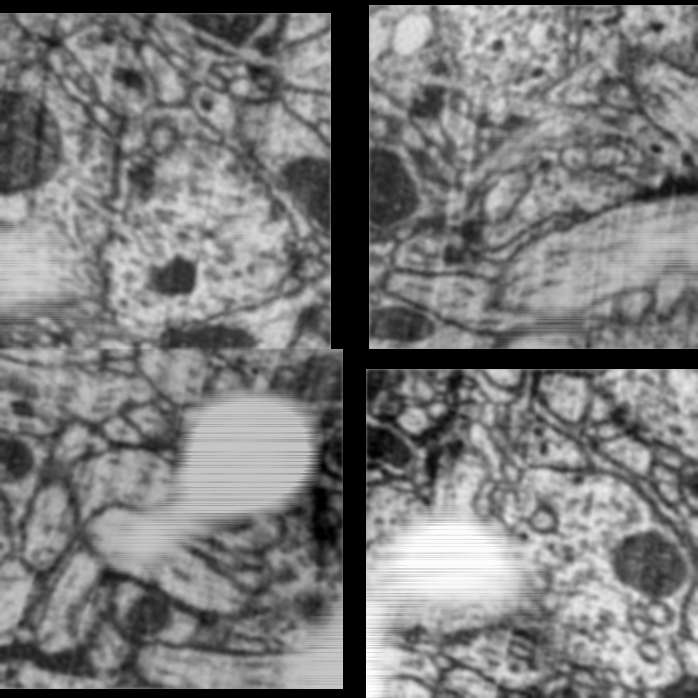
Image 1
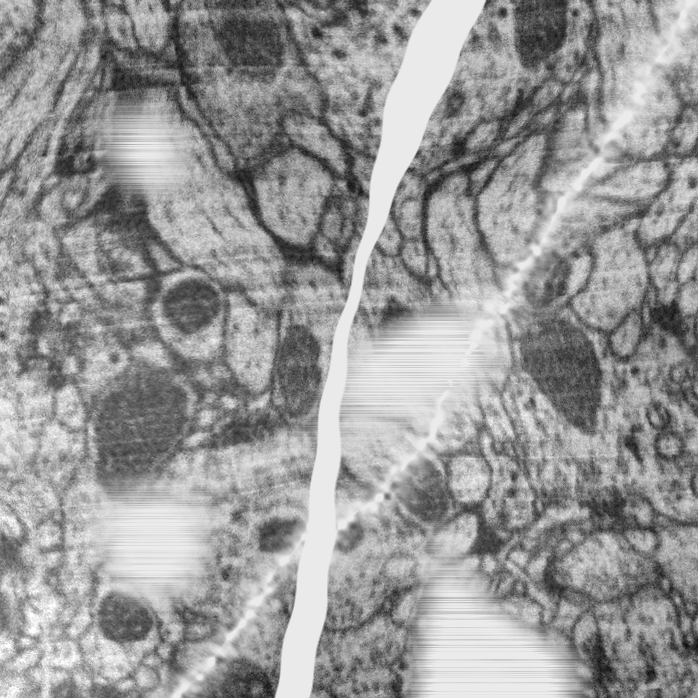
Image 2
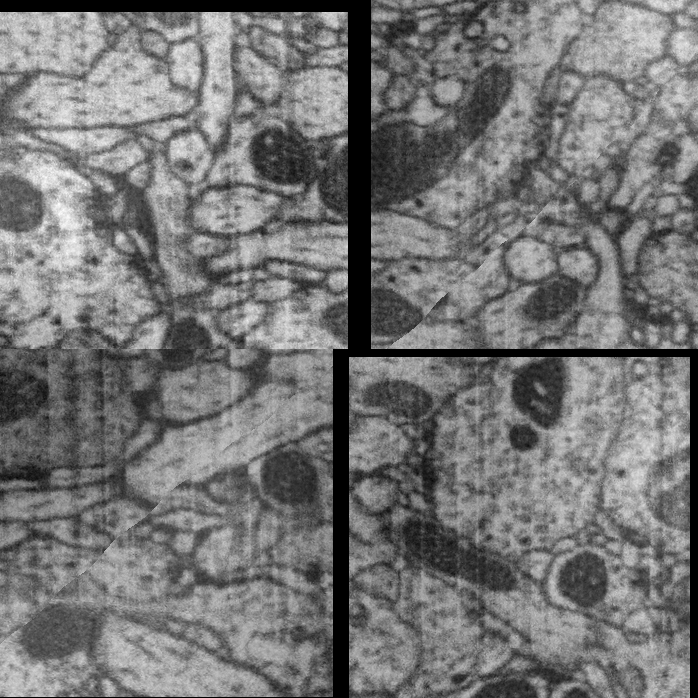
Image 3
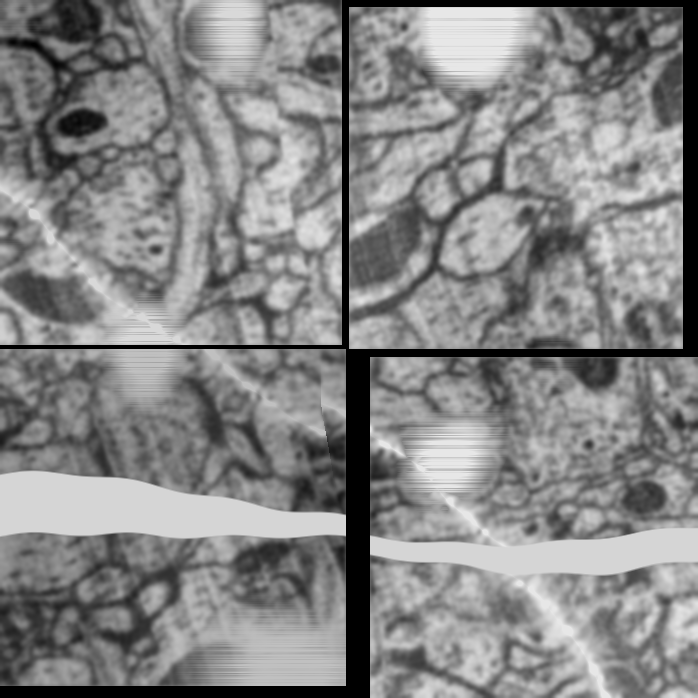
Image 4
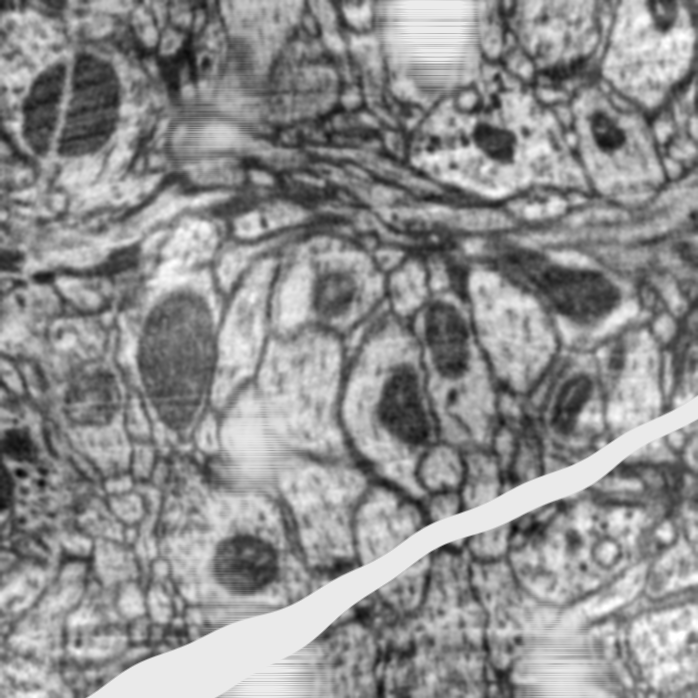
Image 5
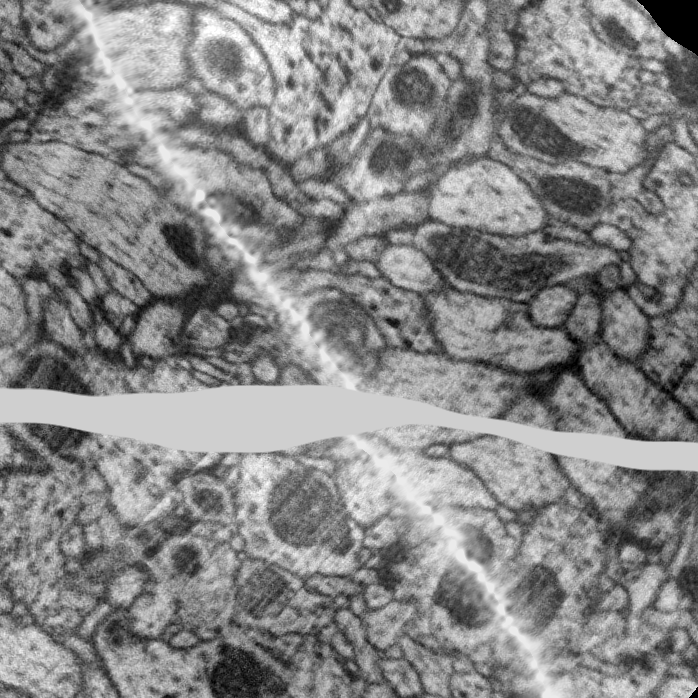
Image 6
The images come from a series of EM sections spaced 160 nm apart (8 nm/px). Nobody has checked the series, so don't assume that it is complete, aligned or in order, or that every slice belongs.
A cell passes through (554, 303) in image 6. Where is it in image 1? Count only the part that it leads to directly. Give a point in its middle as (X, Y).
(568, 399)

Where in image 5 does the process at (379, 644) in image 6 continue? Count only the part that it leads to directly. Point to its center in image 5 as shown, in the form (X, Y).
(131, 509)

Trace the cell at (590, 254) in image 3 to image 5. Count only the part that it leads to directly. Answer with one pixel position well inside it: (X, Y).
(444, 511)

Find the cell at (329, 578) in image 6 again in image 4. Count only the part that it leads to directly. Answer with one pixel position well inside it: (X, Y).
(395, 524)

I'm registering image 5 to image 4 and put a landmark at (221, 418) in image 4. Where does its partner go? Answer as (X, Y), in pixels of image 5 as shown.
(283, 150)

